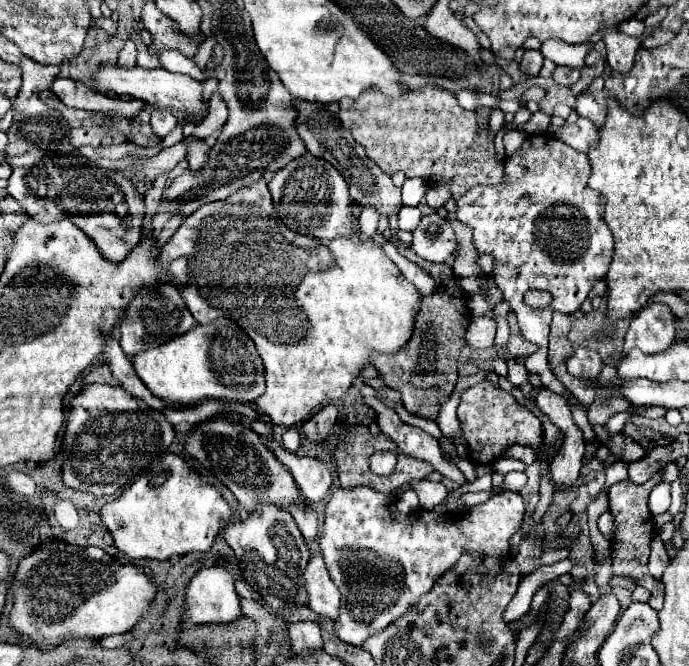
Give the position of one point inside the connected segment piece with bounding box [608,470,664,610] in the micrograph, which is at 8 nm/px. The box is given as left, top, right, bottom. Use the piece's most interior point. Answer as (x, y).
(634, 531)

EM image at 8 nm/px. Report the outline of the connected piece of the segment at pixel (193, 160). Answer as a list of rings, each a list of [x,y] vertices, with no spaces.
[[[194,140],[188,144],[188,170],[192,172],[198,172],[206,166],[206,160],[208,160],[208,152],[210,148],[206,146],[206,142],[202,140]]]

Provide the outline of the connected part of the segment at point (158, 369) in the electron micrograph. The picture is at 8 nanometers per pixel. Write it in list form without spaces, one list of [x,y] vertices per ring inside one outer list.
[[[216,318],[210,324],[196,324],[190,332],[174,340],[142,352],[132,358],[140,380],[152,390],[154,396],[172,406],[192,406],[202,400],[222,402],[256,402],[264,394],[264,364],[254,342],[226,318]]]

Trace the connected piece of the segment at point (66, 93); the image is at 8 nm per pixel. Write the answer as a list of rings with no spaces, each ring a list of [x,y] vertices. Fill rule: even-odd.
[[[58,78],[50,88],[66,106],[82,108],[90,112],[122,112],[124,116],[132,116],[144,108],[140,100],[122,100],[122,98],[108,98],[106,94],[88,88],[84,82],[72,78]]]

